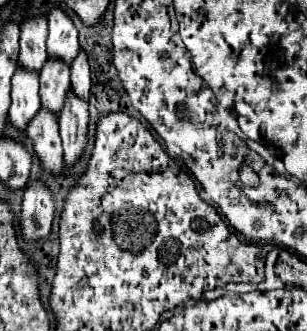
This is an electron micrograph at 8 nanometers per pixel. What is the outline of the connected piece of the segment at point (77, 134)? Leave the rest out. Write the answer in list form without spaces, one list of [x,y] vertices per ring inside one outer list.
[[[68,89],[64,107],[60,111],[60,137],[64,145],[64,163],[70,167],[84,151],[86,145],[86,127],[88,127],[88,103]]]

